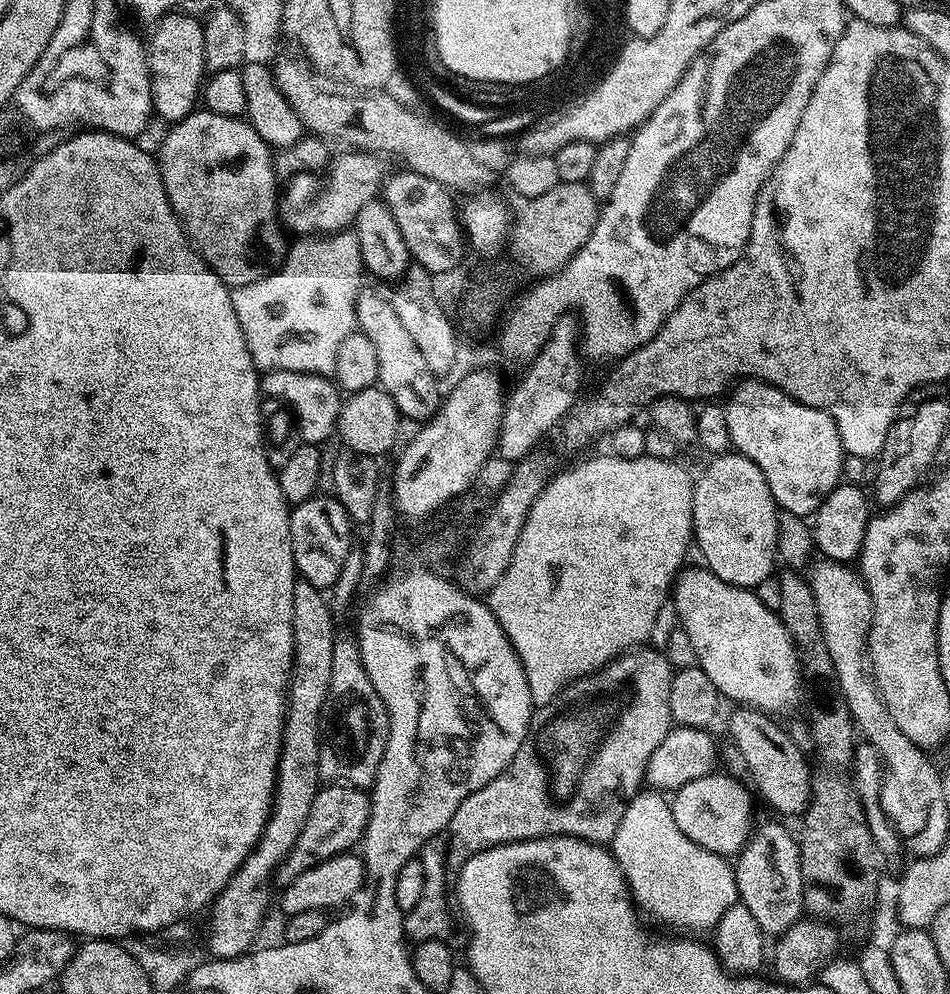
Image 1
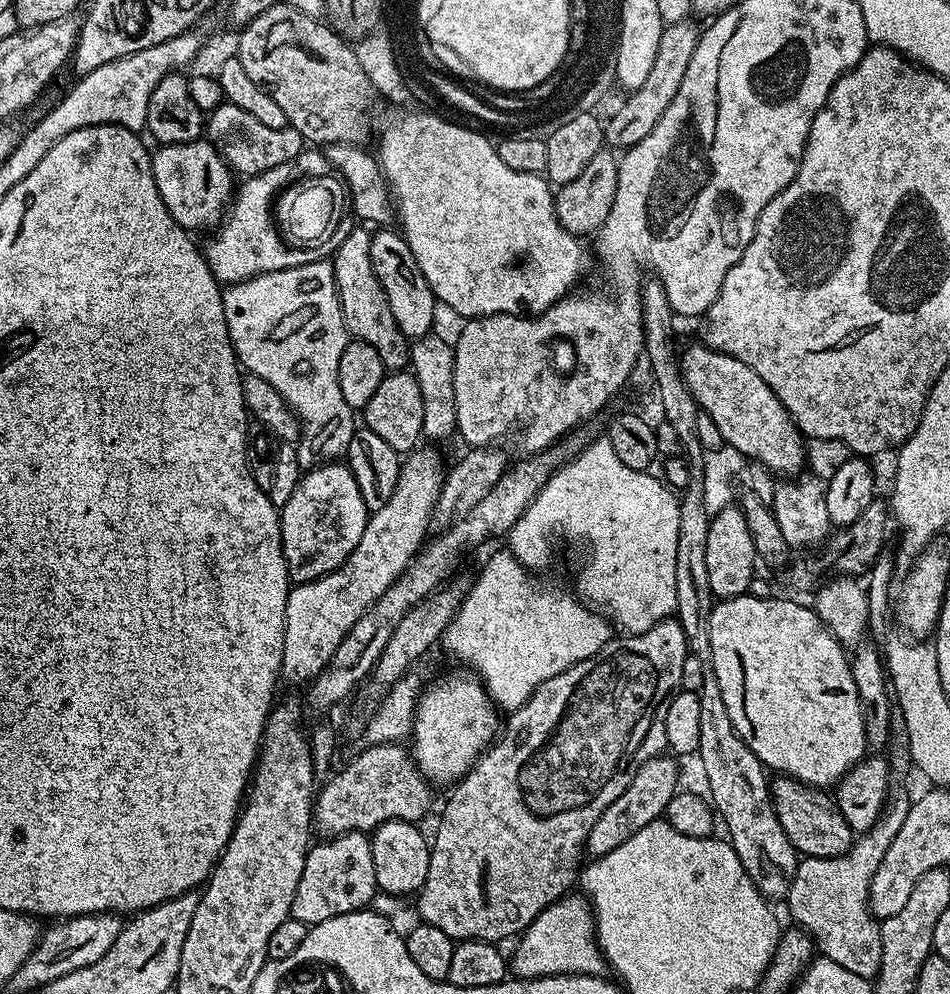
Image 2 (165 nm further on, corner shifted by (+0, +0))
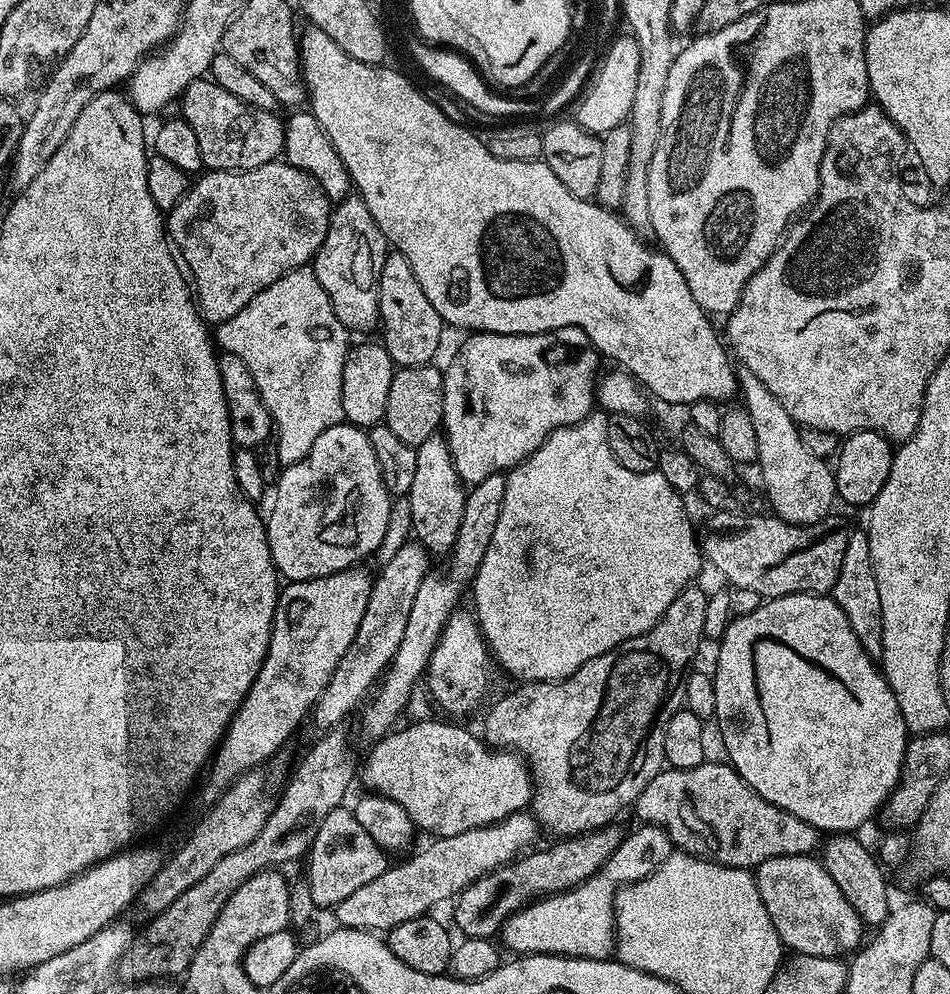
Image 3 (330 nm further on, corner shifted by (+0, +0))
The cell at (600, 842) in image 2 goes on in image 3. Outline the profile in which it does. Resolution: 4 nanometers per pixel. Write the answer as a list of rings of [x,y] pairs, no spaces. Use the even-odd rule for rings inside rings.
[[[613,822],[579,836],[557,839],[557,844],[552,844],[549,848],[537,847],[478,878],[455,897],[456,909],[452,912],[452,920],[457,928],[455,931],[460,931],[459,935],[464,938],[487,940],[495,937],[518,909],[525,908],[545,894],[573,887],[586,877],[594,875],[618,850],[622,839],[618,825],[619,823]]]

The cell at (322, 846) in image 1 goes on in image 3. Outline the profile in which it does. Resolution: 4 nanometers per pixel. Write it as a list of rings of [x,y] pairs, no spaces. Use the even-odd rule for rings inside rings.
[[[420,718],[412,722],[416,724],[405,723],[399,730],[389,732],[371,745],[373,748],[369,750],[368,757],[362,760],[362,780],[364,776],[368,792],[376,792],[398,802],[398,806],[410,814],[413,825],[419,831],[421,828],[429,832],[432,838],[453,836],[496,824],[531,805],[534,785],[525,757],[511,750],[497,750],[489,746],[477,733],[476,737],[474,733],[459,728],[456,725],[459,723],[432,719]]]

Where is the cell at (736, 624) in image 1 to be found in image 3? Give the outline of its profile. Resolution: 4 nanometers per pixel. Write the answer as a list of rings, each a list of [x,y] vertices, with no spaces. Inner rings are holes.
[[[799,592],[789,596],[774,596],[765,599],[754,610],[754,614],[735,617],[729,623],[724,635],[718,641],[720,657],[714,667],[714,694],[716,695],[716,714],[714,723],[720,727],[720,736],[724,739],[724,748],[728,751],[727,763],[735,768],[747,784],[766,802],[794,814],[794,818],[802,818],[802,822],[810,822],[810,826],[819,828],[824,834],[852,834],[860,828],[872,815],[879,813],[883,805],[888,803],[888,796],[900,782],[900,771],[904,765],[904,756],[910,747],[910,733],[904,721],[904,715],[898,704],[894,690],[888,685],[883,671],[877,661],[866,654],[862,642],[850,628],[846,614],[832,600],[831,595],[814,592]]]

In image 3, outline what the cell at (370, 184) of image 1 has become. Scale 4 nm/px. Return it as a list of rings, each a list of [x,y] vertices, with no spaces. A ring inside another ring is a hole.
[[[280,158],[245,172],[208,170],[200,178],[167,213],[166,231],[190,277],[201,316],[215,326],[234,318],[270,282],[278,282],[290,270],[305,267],[315,257],[326,238],[330,201],[312,176]]]

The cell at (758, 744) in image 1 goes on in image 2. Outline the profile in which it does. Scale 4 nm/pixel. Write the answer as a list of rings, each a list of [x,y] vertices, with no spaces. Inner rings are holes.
[[[780,774],[771,781],[771,800],[778,822],[801,857],[834,858],[851,850],[852,827],[842,818],[842,810],[838,810],[835,799],[827,791]]]

